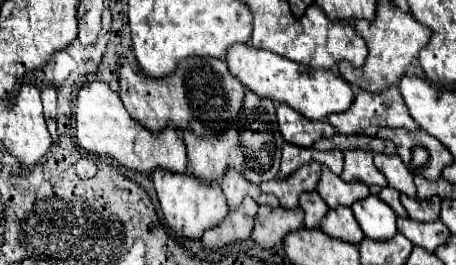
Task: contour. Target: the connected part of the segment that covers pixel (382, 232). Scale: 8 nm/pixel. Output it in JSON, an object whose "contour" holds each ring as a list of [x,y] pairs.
{"contour":[[[369,196],[361,202],[355,202],[351,206],[351,210],[353,210],[353,214],[355,214],[355,218],[367,238],[385,242],[397,234],[397,226],[395,226],[397,216],[379,198]]]}

